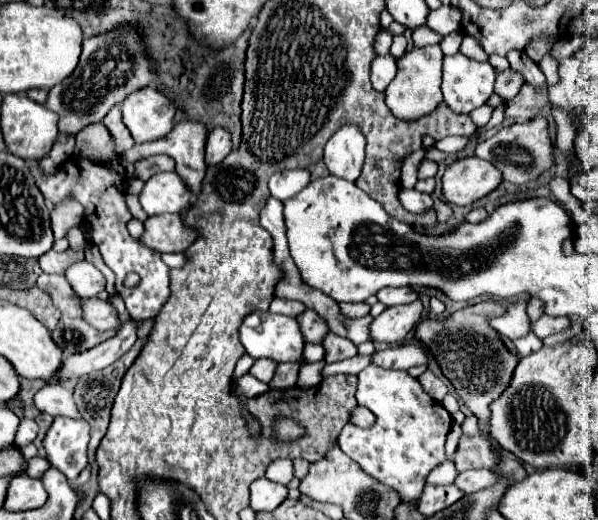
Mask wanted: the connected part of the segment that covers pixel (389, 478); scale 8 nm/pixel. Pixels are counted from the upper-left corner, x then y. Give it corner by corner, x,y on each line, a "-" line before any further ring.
375,364
359,372
357,402
369,408
377,420
371,428
345,426
339,434
339,446
375,480
395,488
403,502
419,500
427,474
447,460
445,436
453,424
451,414
405,370
391,370

